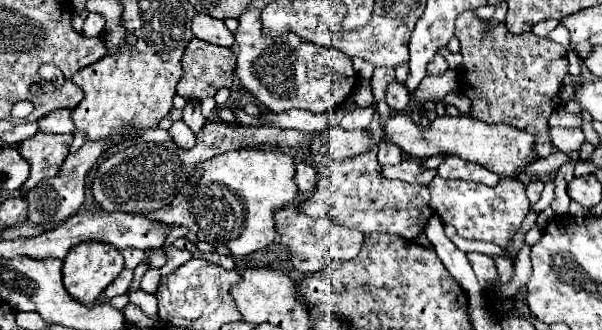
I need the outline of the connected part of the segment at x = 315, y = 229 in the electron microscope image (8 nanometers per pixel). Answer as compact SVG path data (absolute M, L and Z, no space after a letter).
M301 196L299 202L293 202L289 206L275 208L275 230L279 234L277 244L281 246L281 252L291 254L291 264L301 274L313 274L325 268L327 264L335 260L351 260L359 254L359 248L363 244L363 234L355 228L345 228L337 224L333 218L311 218L305 212L301 212L301 202L305 198Z

